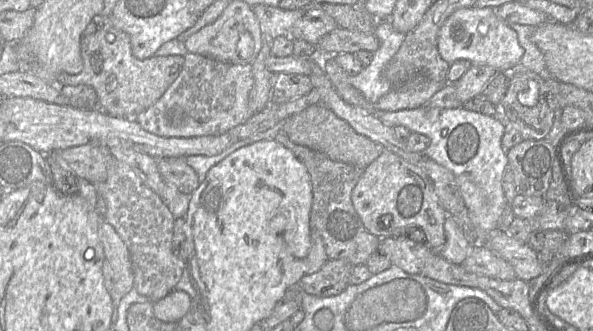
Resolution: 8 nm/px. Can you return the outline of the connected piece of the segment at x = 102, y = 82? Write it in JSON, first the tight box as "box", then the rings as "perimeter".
{"box":[58,22,184,118],"perimeter":[[[105,22],[96,32],[82,36],[80,54],[82,70],[77,74],[60,72],[58,85],[88,85],[98,97],[98,107],[113,117],[135,118],[140,112],[153,105],[178,77],[184,63],[184,56],[151,56],[137,59],[132,54],[130,36]]]}

